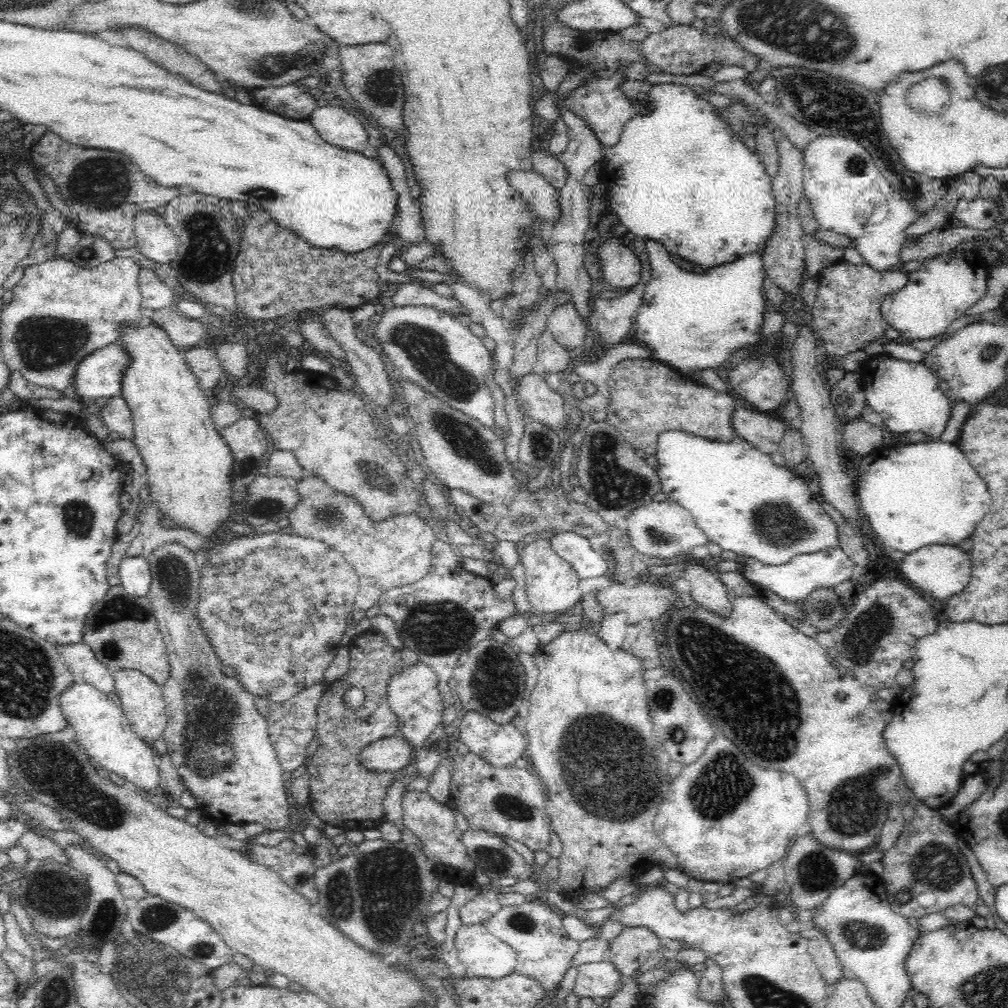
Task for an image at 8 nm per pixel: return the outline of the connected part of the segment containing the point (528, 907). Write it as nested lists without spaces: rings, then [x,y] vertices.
[[[529,898],[524,904],[501,906],[492,918],[483,922],[483,925],[490,934],[508,943],[516,951],[515,971],[540,984],[545,996],[552,996],[558,990],[566,970],[571,966],[574,954],[580,950],[579,942],[568,937],[562,919],[562,914],[544,901]]]

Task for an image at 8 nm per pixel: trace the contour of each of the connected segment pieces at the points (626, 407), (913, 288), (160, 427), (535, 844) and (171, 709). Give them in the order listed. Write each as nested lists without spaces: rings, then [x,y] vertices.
[[[650,359],[621,360],[610,374],[608,379],[610,398],[607,403],[607,421],[618,429],[618,432],[629,442],[635,450],[644,450],[645,454],[656,454],[658,436],[662,432],[682,431],[706,440],[730,442],[736,436],[732,429],[732,416],[735,412],[736,396],[724,393],[708,386],[699,385],[686,375],[680,375],[677,370],[667,364]]]
[[[964,249],[950,251],[941,255],[934,256],[922,263],[918,272],[906,274],[908,282],[902,290],[896,294],[890,294],[882,298],[880,310],[883,317],[892,328],[900,332],[902,341],[911,341],[919,339],[931,339],[938,337],[946,332],[948,326],[961,316],[965,316],[968,308],[978,303],[988,293],[988,284],[986,275],[980,269],[977,269],[974,263],[968,260]]]
[[[145,319],[140,329],[121,329],[121,344],[128,351],[132,362],[122,376],[121,396],[131,411],[133,419],[132,441],[137,448],[137,459],[146,465],[149,496],[158,504],[158,514],[173,528],[184,528],[210,538],[220,530],[230,514],[234,514],[234,492],[232,491],[232,462],[234,455],[226,441],[214,426],[211,405],[199,388],[194,373],[183,359],[183,350],[172,345],[168,335],[153,322]]]
[[[476,754],[454,756],[452,776],[450,776],[450,799],[454,808],[463,814],[472,830],[484,830],[506,836],[528,846],[532,851],[546,850],[552,832],[546,817],[546,804],[543,790],[528,770],[517,768],[514,764],[508,768],[497,768]]]
[[[172,542],[172,544],[164,545],[165,546],[154,550],[152,556],[147,559],[151,570],[152,584],[145,597],[150,601],[153,615],[156,617],[159,631],[162,633],[170,665],[169,677],[161,686],[163,699],[165,700],[165,712],[167,714],[167,724],[162,736],[164,741],[166,741],[167,754],[172,758],[172,763],[176,767],[178,775],[182,777],[186,789],[192,793],[196,802],[198,802],[198,808],[202,811],[203,817],[224,826],[229,824],[242,825],[244,823],[258,823],[265,827],[266,831],[285,829],[290,822],[290,814],[288,814],[290,806],[286,799],[286,790],[284,790],[287,783],[282,777],[284,772],[282,771],[274,747],[272,747],[270,743],[266,719],[256,708],[253,699],[254,696],[250,695],[250,693],[244,689],[242,681],[236,679],[236,677],[224,674],[224,663],[218,659],[218,656],[214,653],[214,647],[212,647],[212,643],[210,643],[210,639],[208,639],[208,635],[200,628],[200,619],[198,619],[198,614],[196,614],[196,612],[198,612],[198,588],[200,588],[200,572],[198,572],[198,566],[196,566],[198,560],[194,560],[194,554],[187,550],[185,546],[181,546],[182,543]]]

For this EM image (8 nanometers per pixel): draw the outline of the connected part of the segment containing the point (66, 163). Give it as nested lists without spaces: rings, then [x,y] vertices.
[[[52,131],[44,133],[31,147],[32,162],[49,176],[57,193],[71,212],[70,218],[82,234],[108,239],[115,249],[137,244],[134,216],[138,212],[159,212],[178,196],[177,187],[164,188],[146,176],[122,152],[80,148],[66,142]]]

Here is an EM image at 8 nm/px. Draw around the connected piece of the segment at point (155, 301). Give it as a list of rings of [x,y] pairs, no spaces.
[[[147,268],[140,270],[139,290],[142,309],[145,312],[161,310],[172,304],[174,296],[172,290],[156,276],[153,270],[147,270]]]

